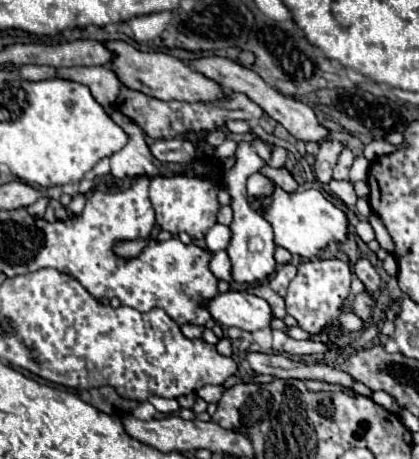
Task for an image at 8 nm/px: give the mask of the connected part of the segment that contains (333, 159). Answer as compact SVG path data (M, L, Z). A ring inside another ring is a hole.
M327 138L327 140L321 142L319 152L315 156L315 166L313 166L315 176L317 176L319 182L327 184L331 180L331 174L333 174L333 168L337 164L337 158L339 158L341 150L343 150L343 144L339 140Z

